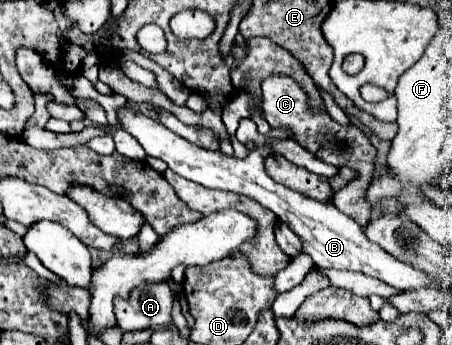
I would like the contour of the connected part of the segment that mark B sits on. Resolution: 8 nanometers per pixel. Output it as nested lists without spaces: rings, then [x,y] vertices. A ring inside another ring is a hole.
[[[118,108],[118,118],[120,118],[122,128],[128,130],[132,136],[136,136],[136,140],[142,144],[142,148],[146,150],[148,156],[164,160],[170,170],[184,176],[186,180],[192,180],[206,188],[228,190],[228,192],[248,196],[252,200],[258,200],[264,208],[272,210],[280,220],[288,222],[290,230],[302,240],[304,252],[314,260],[316,266],[336,268],[336,270],[358,270],[358,272],[364,272],[368,276],[374,276],[374,278],[394,286],[396,290],[418,290],[418,288],[428,288],[428,286],[436,284],[436,278],[432,278],[432,274],[424,274],[424,270],[416,270],[412,264],[392,258],[392,254],[388,254],[386,250],[382,250],[380,246],[370,242],[362,232],[362,226],[356,220],[342,214],[340,210],[336,210],[334,204],[324,204],[324,202],[318,202],[312,198],[304,198],[300,192],[294,192],[286,186],[276,184],[264,172],[262,162],[270,154],[266,148],[252,150],[248,154],[248,158],[238,160],[234,156],[222,154],[220,150],[212,152],[212,150],[200,148],[200,146],[176,136],[166,126],[156,124],[152,118],[134,114],[128,108]]]

